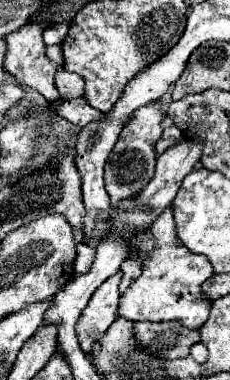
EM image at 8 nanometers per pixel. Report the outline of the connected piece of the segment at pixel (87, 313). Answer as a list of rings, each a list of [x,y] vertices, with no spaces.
[[[116,272],[110,280],[102,282],[98,290],[92,294],[88,306],[80,314],[76,322],[76,334],[80,340],[80,348],[88,354],[94,344],[106,334],[110,324],[116,320],[120,290],[118,284],[122,280],[122,272]]]

